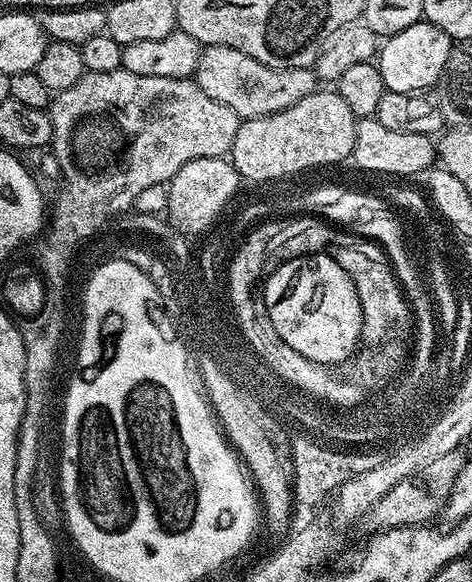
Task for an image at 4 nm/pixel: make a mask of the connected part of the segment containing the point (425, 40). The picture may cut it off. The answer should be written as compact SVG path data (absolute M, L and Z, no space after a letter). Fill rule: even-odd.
M426 21L409 25L409 29L401 29L401 33L384 38L377 51L377 66L383 78L384 88L397 93L434 88L445 69L445 61L449 61L452 46L450 35L444 33L437 25Z

